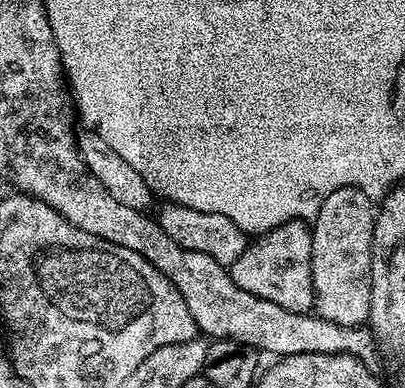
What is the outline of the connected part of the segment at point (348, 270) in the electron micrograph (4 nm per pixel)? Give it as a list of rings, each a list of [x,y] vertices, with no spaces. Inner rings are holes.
[[[354,185],[349,187],[341,187],[337,191],[333,191],[333,195],[329,195],[329,199],[325,199],[325,203],[321,203],[321,211],[313,219],[313,224],[310,226],[311,230],[311,274],[315,280],[315,304],[313,306],[314,312],[321,316],[326,321],[337,323],[341,327],[359,327],[364,324],[369,315],[369,293],[371,291],[371,271],[370,271],[370,257],[371,248],[373,247],[373,231],[374,221],[376,217],[376,210],[373,208],[372,198],[365,195],[363,189],[357,189]]]

